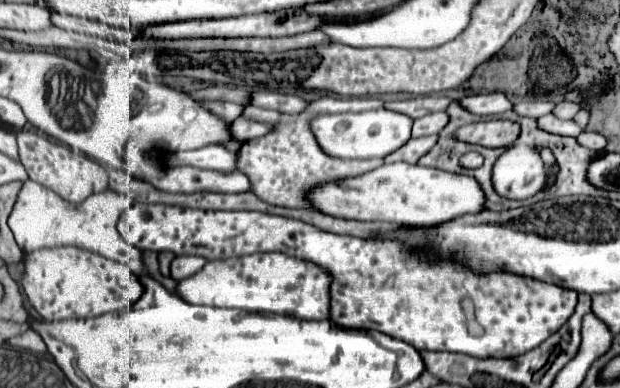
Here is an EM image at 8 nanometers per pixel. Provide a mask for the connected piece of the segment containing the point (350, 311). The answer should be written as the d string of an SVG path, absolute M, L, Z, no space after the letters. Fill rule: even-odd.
M131 203L131 207L121 215L119 219L119 233L123 235L123 239L127 243L131 243L133 247L141 249L141 251L171 251L175 255L199 255L205 257L207 261L211 259L229 259L229 257L241 257L241 255L251 255L251 253L269 253L269 251L281 251L285 255L297 257L297 259L305 259L311 263L317 263L321 269L325 269L333 283L331 283L331 321L337 323L339 327L345 329L375 329L381 331L385 335L393 335L397 339L403 339L405 343L411 343L417 351L421 349L431 349L431 351L455 351L455 353L465 353L465 355L473 355L473 357L513 357L513 355L521 355L533 347L537 347L539 343L543 343L551 333L555 333L575 311L577 305L577 293L553 283L545 283L533 277L525 277L525 275L515 275L515 273L507 273L507 271L491 271L491 273L475 273L471 271L465 263L455 261L449 255L439 255L431 249L415 249L409 247L403 251L403 243L401 241L391 241L391 239L363 239L363 237L349 237L349 235L335 235L323 229L317 229L309 223L297 221L297 219L289 219L289 217L279 217L279 215L267 215L267 213L251 213L251 211L197 211L197 209L183 209L183 207L171 207L171 205L145 205L145 203ZM461 297L471 297L475 303L475 321L483 327L483 335L471 335L469 327L467 327L467 317L459 305L457 299Z

